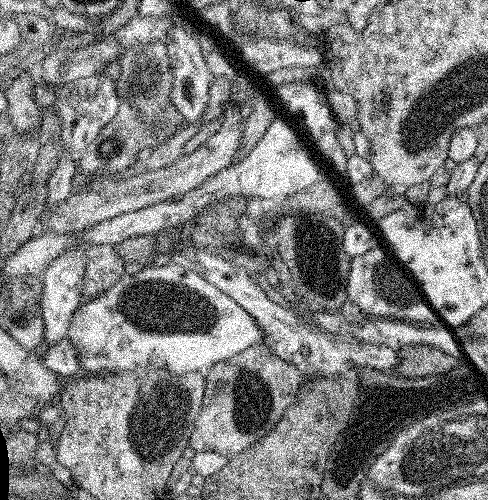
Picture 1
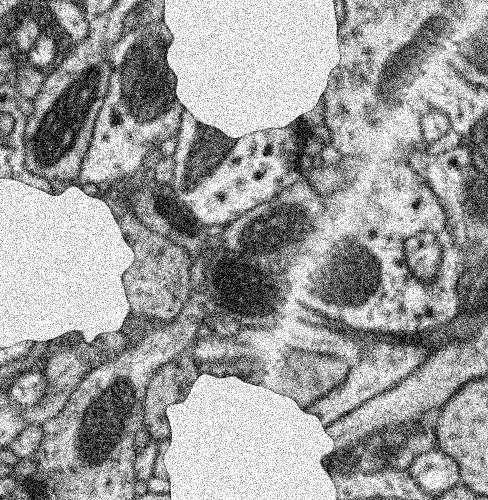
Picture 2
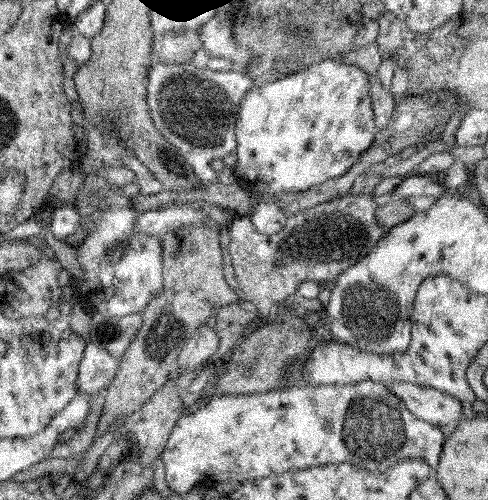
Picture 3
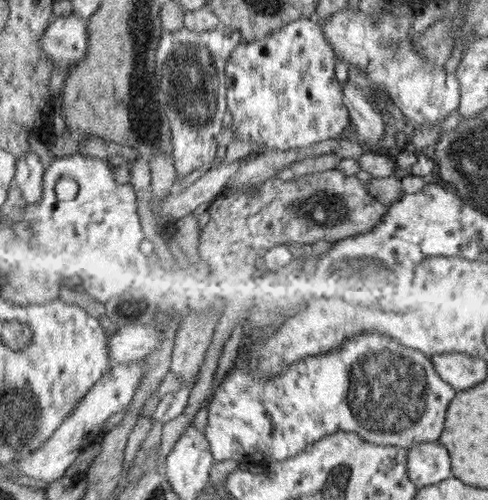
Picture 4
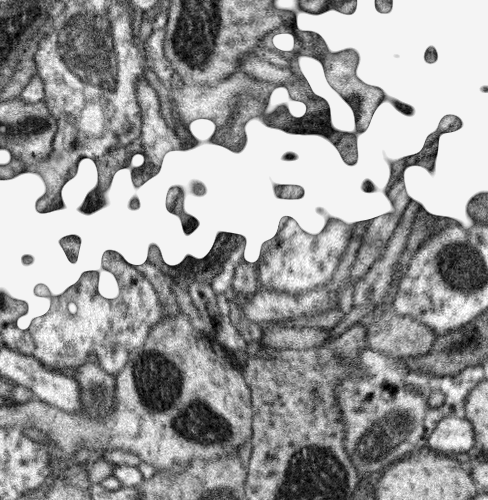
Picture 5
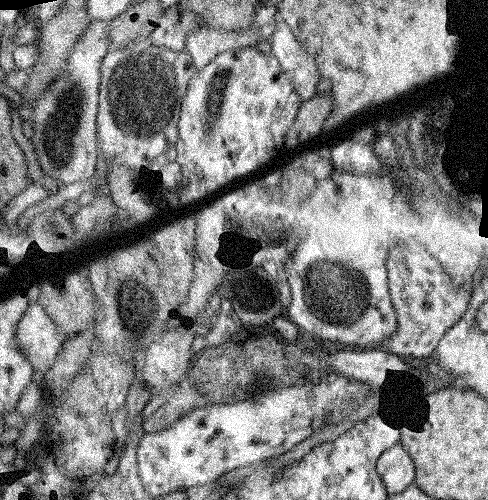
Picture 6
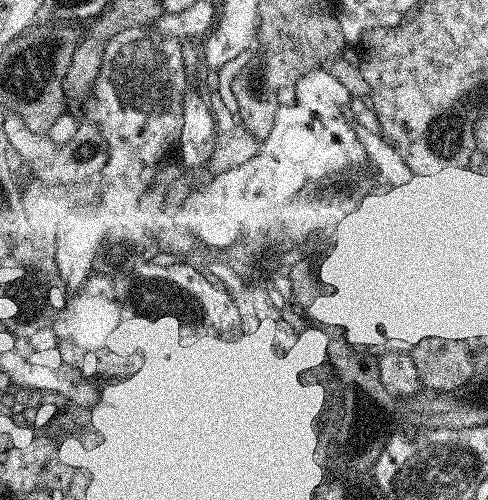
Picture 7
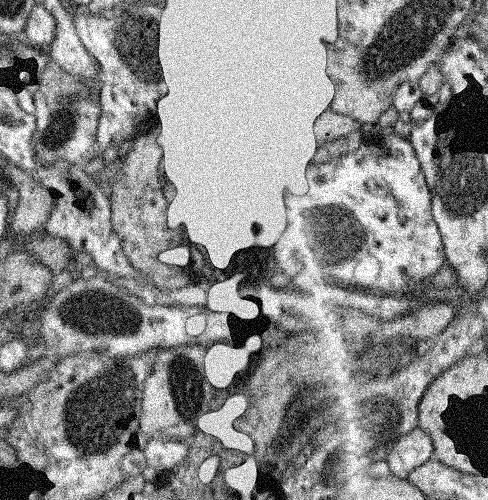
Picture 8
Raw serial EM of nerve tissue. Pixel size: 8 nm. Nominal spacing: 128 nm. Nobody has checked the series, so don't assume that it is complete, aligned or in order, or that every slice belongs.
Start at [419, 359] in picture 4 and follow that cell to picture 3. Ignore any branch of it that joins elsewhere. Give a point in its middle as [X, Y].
[240, 436]

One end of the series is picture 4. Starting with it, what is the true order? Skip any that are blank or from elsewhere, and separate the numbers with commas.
4, 3, 6, 2, 8, 1, 7, 5

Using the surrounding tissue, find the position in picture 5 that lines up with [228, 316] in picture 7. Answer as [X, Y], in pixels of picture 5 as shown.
[162, 293]

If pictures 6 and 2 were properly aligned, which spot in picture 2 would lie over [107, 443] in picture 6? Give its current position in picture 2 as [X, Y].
[128, 453]

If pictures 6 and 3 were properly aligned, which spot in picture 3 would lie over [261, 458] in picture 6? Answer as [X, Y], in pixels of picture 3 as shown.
[287, 470]

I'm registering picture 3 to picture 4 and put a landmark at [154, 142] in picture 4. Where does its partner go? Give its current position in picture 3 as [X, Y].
[165, 159]

